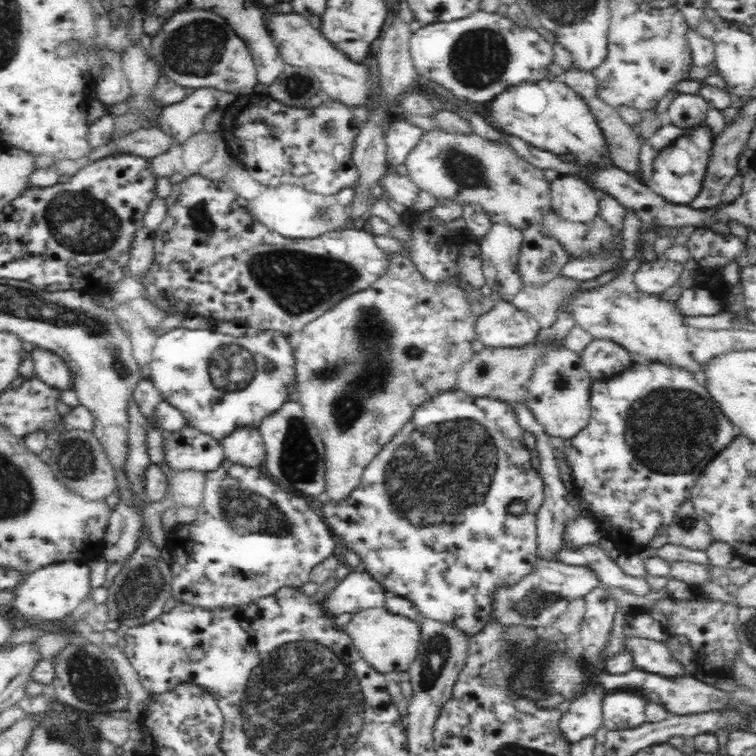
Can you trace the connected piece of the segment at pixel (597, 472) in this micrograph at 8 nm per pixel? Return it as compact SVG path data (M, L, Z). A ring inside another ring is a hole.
M642 356L632 357L632 362L627 368L618 371L610 377L595 378L590 381L590 420L586 428L582 428L576 436L563 439L558 443L561 462L565 466L569 484L573 489L576 508L591 515L601 526L603 541L612 549L616 556L635 557L647 552L660 542L670 521L673 519L674 511L678 505L691 496L691 489L695 478L702 469L714 458L719 449L724 448L731 438L738 433L738 428L730 424L727 417L719 410L714 399L706 392L699 375L695 375L689 369L678 365L670 365L660 360L648 360Z

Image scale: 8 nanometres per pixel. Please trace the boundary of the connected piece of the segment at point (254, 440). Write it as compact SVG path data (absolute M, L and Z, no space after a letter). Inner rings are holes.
M239 425L219 441L225 458L242 465L262 468L265 446L258 425Z

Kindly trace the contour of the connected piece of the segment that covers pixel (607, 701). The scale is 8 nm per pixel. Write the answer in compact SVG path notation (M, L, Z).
M612 692L601 698L604 731L628 730L645 722L646 700L634 692Z

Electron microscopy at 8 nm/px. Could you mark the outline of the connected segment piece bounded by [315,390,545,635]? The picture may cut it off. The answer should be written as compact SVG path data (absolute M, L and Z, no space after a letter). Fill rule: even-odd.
M451 390L443 392L443 394L429 400L420 408L417 408L417 410L418 412L414 414L414 418L410 420L410 423L402 426L386 444L382 445L380 452L370 459L370 462L362 471L358 487L354 488L342 500L330 500L322 497L315 504L318 506L317 510L322 514L321 517L324 519L327 527L329 530L332 530L331 534L335 538L336 536L340 538L340 540L337 540L340 548L345 550L350 549L358 555L359 566L357 570L370 575L381 586L381 589L386 595L407 598L418 607L422 616L436 620L455 621L464 627L469 634L476 635L489 623L488 616L491 611L489 594L493 586L498 584L498 582L502 582L502 580L505 580L505 582L514 582L518 577L525 575L531 569L531 565L534 564L536 556L538 555L535 514L538 512L540 503L545 499L545 487L533 459L534 450L525 439L522 431L520 431L514 415L510 411L508 402L504 402L497 397L472 397L471 395L453 392ZM514 502L519 502L523 506L523 511L517 515L510 511L510 506ZM504 526L512 526L512 536L516 540L520 540L518 538L520 536L520 530L522 530L522 534L526 534L526 542L528 542L526 544L526 550L522 550L522 552L520 550L514 550L510 554L504 554L504 564L500 564L498 572L492 572L488 568L486 570L480 568L476 560L478 560L478 552L482 552L480 546L484 546L484 540L482 538L500 536L500 532L504 530Z

